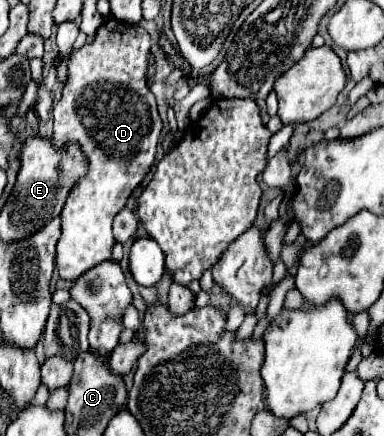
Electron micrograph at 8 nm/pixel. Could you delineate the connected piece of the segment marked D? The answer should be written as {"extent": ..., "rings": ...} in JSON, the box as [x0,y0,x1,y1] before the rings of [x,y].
{"extent":[53,20,161,280],"rings":[[[117,20],[105,22],[91,44],[75,50],[69,58],[69,80],[63,86],[61,100],[53,106],[53,142],[57,148],[65,148],[67,144],[79,144],[85,152],[87,174],[77,180],[71,188],[65,206],[61,210],[61,238],[57,242],[55,266],[61,278],[77,280],[85,270],[95,264],[109,260],[111,250],[115,246],[111,224],[115,214],[127,204],[131,192],[141,184],[147,176],[153,160],[155,148],[161,134],[161,118],[157,114],[157,102],[151,90],[147,88],[147,66],[151,54],[151,38],[149,32],[141,26],[125,26]]]}

